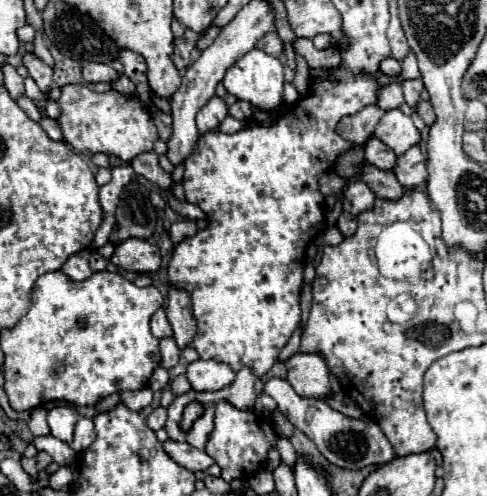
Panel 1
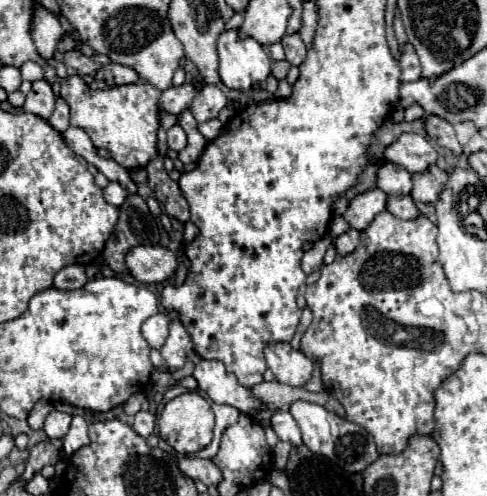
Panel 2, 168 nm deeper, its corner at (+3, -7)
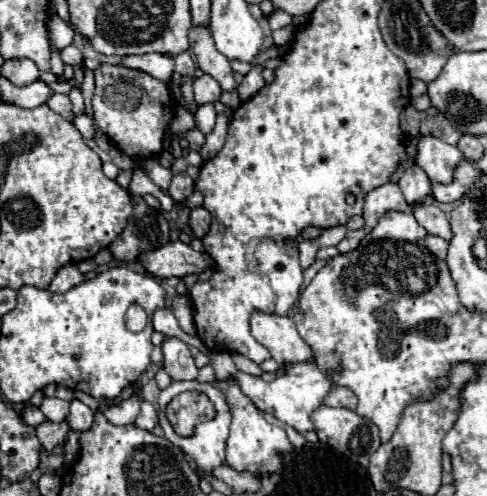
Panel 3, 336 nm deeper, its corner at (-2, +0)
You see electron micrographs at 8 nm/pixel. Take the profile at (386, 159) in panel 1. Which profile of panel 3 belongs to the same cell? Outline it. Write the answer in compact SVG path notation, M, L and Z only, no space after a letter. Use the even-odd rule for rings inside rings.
M417 164L409 166L397 184L409 204L423 202L431 194L431 180L425 176L425 172L421 172L421 168L417 168Z

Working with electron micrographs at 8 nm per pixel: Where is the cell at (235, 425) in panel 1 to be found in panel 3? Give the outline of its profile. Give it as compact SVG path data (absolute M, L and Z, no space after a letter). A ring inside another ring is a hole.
M233 380L219 382L219 386L225 392L227 402L231 406L231 412L233 412L231 432L229 432L229 438L227 438L227 458L225 458L225 462L231 468L235 468L237 472L251 472L255 476L259 476L259 474L265 476L265 474L275 472L281 464L281 458L293 450L289 440L287 440L285 430L267 422L265 416L257 410L257 406L247 396L241 394L241 390L237 388L237 384L233 384Z

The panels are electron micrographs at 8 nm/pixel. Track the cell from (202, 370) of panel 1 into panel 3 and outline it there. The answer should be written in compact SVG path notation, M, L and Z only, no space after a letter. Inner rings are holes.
M211 352L209 354L209 364L215 370L215 380L229 380L229 378L233 378L241 386L243 394L247 398L251 398L251 402L261 412L267 412L267 414L279 418L281 422L293 426L299 432L313 430L313 424L311 424L309 416L311 416L311 412L315 408L319 408L323 404L323 398L327 396L327 392L333 386L329 376L325 376L325 372L321 372L315 362L285 366L285 376L281 376L281 378L277 378L273 382L265 382L261 378L255 378L255 376L249 376L249 374L237 370L237 366L235 366L235 362L233 362L229 352Z

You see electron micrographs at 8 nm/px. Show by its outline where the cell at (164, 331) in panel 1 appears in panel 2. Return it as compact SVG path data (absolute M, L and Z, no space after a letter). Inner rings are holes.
M156 313L154 317L146 319L142 325L142 335L150 343L150 347L160 349L168 339L168 317L164 313Z

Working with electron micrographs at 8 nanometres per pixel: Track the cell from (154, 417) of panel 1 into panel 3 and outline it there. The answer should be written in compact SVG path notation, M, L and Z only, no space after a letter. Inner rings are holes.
M141 402L141 412L135 420L135 426L143 430L153 430L157 426L157 408L149 402Z

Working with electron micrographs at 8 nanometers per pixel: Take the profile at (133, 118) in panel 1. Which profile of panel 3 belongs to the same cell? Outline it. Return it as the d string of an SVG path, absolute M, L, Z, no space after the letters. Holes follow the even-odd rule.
M101 64L95 70L93 120L109 140L131 158L151 158L161 152L163 134L171 120L169 86L145 72Z

